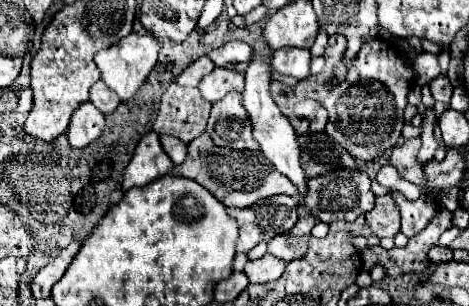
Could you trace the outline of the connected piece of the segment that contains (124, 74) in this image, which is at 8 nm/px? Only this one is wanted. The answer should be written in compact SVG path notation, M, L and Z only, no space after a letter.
M129 34L127 38L121 38L117 44L101 50L95 54L95 64L101 70L101 80L119 94L121 100L133 98L133 94L139 90L139 86L145 82L147 74L157 64L159 54L159 42L155 36L149 34Z

